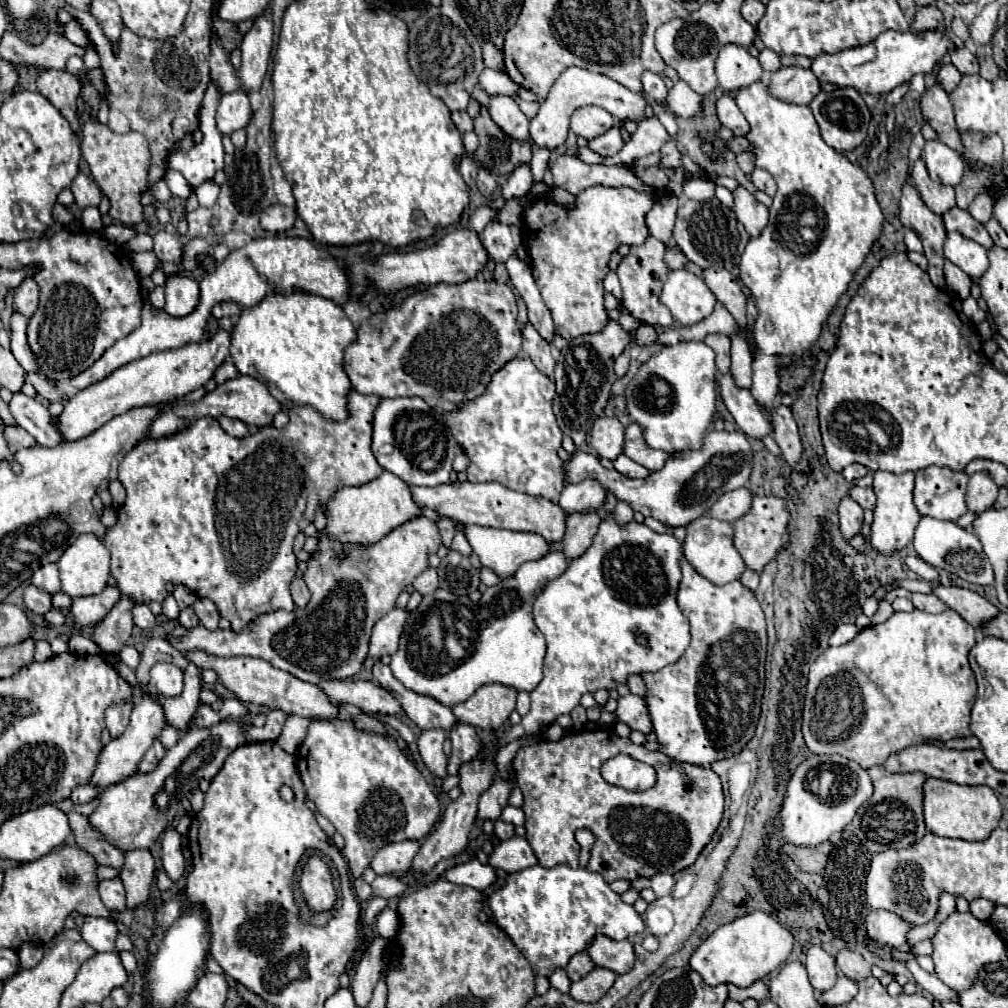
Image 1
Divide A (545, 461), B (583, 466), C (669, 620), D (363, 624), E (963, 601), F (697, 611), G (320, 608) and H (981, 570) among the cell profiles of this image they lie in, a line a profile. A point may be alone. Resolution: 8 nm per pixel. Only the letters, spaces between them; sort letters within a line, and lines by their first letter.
A
B
C
D G
E
F
H

